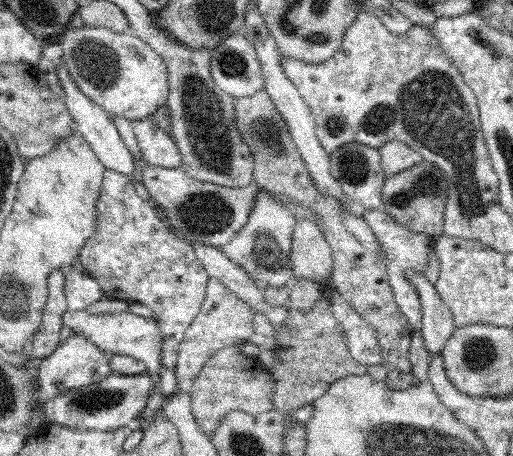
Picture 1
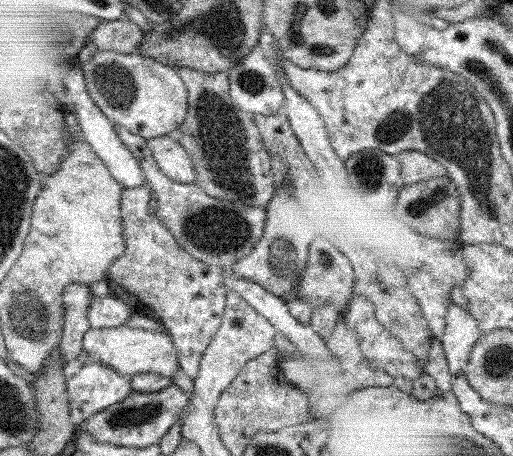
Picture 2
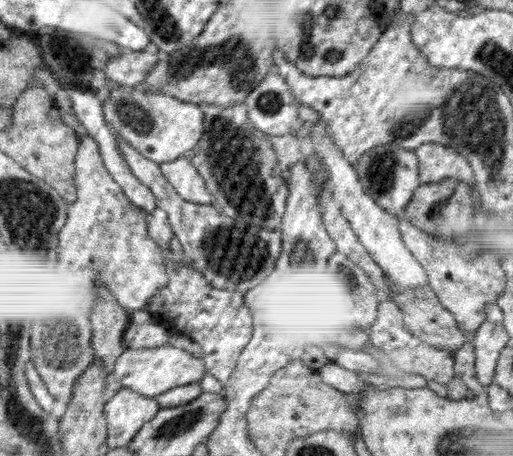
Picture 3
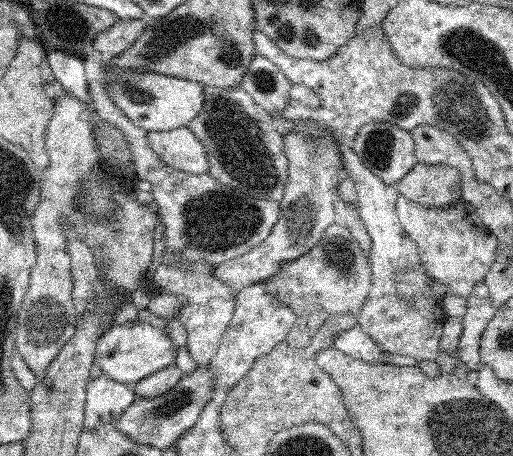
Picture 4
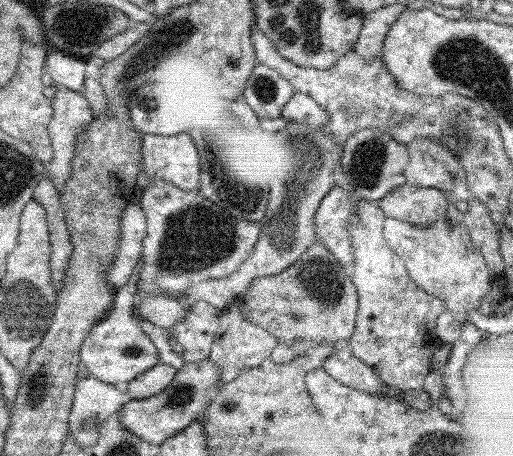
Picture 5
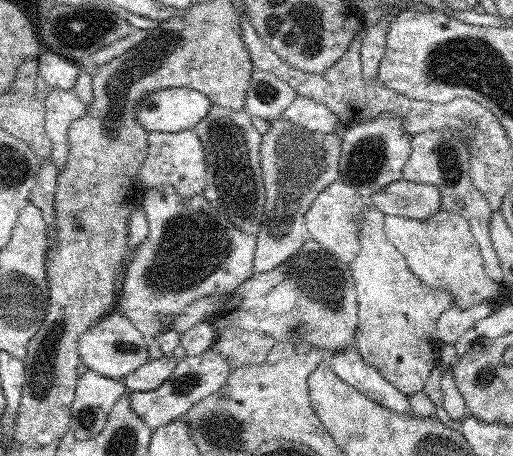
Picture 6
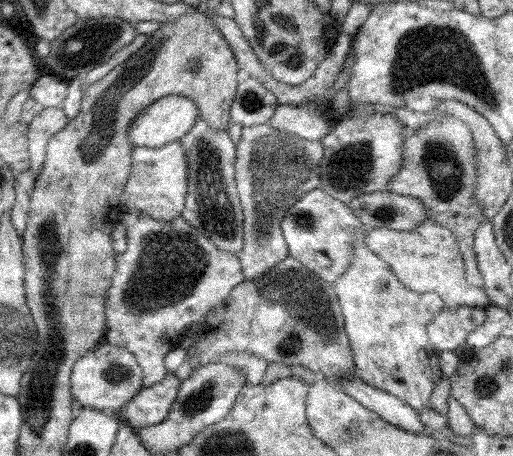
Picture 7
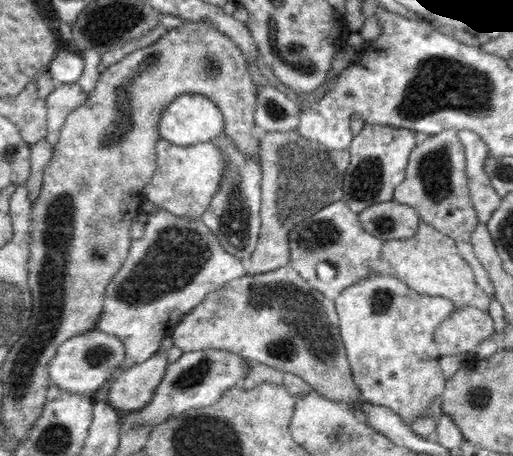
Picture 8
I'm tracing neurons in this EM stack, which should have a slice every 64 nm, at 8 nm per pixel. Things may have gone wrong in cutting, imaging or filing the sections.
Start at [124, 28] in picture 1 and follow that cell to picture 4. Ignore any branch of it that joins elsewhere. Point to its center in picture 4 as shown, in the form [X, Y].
[114, 42]

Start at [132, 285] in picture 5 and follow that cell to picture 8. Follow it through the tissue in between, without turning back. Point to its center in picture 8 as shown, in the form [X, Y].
[84, 364]

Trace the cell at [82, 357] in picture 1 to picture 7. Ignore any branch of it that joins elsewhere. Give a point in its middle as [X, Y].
[92, 435]

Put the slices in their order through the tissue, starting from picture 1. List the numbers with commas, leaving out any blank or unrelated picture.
1, 2, 3, 4, 5, 6, 7, 8

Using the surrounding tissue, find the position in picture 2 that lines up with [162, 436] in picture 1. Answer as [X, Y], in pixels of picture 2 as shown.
[187, 452]

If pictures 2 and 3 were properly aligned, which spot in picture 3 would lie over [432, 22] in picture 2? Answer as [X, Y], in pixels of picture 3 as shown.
[451, 15]

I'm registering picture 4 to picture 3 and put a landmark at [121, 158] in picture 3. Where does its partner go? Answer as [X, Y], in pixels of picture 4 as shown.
[105, 127]

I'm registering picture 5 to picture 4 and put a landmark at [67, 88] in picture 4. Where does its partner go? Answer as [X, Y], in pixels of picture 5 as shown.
[69, 91]

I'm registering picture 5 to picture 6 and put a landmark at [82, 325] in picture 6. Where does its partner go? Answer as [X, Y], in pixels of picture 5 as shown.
[84, 332]

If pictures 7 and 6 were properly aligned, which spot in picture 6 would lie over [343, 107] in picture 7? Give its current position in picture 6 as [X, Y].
[363, 98]

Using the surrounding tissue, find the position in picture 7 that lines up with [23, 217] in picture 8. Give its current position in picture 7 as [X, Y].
[13, 238]

